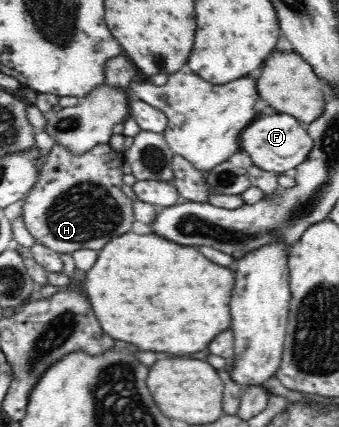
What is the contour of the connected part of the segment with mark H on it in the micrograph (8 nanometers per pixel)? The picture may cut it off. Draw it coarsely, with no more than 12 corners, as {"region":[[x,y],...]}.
{"region":[[55,144],[22,218],[57,253],[131,231],[124,156]]}

